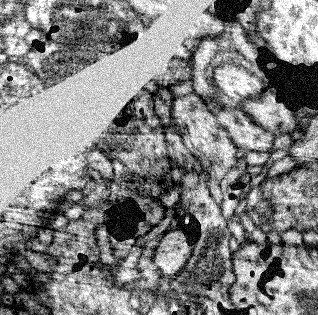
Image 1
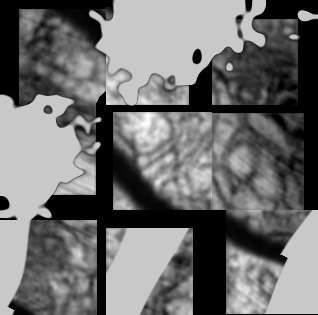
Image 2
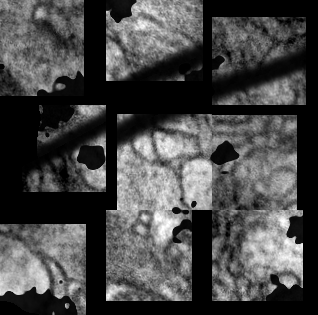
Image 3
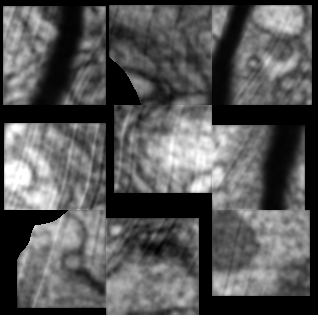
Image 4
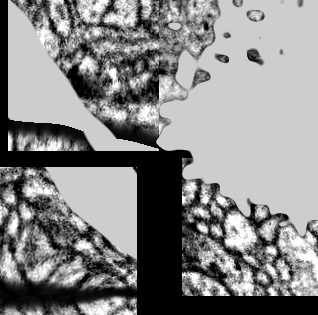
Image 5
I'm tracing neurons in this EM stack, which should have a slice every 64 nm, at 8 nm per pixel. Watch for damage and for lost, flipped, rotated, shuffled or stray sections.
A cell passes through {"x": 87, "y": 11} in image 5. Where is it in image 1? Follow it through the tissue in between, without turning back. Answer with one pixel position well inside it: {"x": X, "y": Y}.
{"x": 233, "y": 80}

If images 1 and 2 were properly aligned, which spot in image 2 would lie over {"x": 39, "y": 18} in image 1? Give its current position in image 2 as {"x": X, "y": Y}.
{"x": 253, "y": 213}

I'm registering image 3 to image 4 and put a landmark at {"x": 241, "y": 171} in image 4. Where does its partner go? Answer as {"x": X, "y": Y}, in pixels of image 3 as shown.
{"x": 147, "y": 1}

